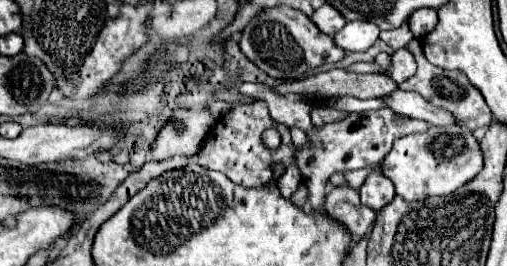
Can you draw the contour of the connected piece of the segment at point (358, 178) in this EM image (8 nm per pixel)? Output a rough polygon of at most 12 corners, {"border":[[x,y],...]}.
{"border":[[380,164],[348,172],[346,182],[354,190],[364,184],[370,172],[380,172]]}

